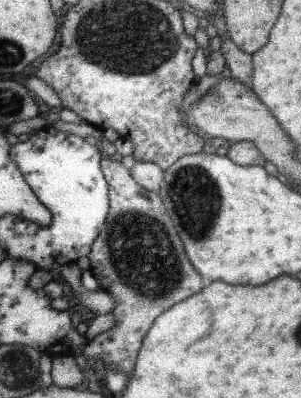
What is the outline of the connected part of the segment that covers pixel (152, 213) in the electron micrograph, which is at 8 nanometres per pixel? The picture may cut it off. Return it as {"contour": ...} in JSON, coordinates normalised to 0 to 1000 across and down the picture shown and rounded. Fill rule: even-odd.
{"contour":[[[346,389],[336,399],[336,427],[362,470],[362,533],[346,570],[326,601],[306,611],[306,626],[289,646],[299,653],[296,681],[319,696],[332,726],[385,754],[385,769],[369,781],[382,796],[382,817],[296,854],[276,892],[286,905],[332,902],[349,922],[385,920],[385,930],[412,935],[432,950],[445,935],[472,854],[485,832],[505,822],[512,802],[538,781],[565,776],[578,761],[598,761],[605,751],[625,751],[631,741],[658,736],[678,721],[678,706],[631,666],[605,606],[571,565],[535,492],[452,460],[435,427],[422,425],[402,405],[379,405]]]}

